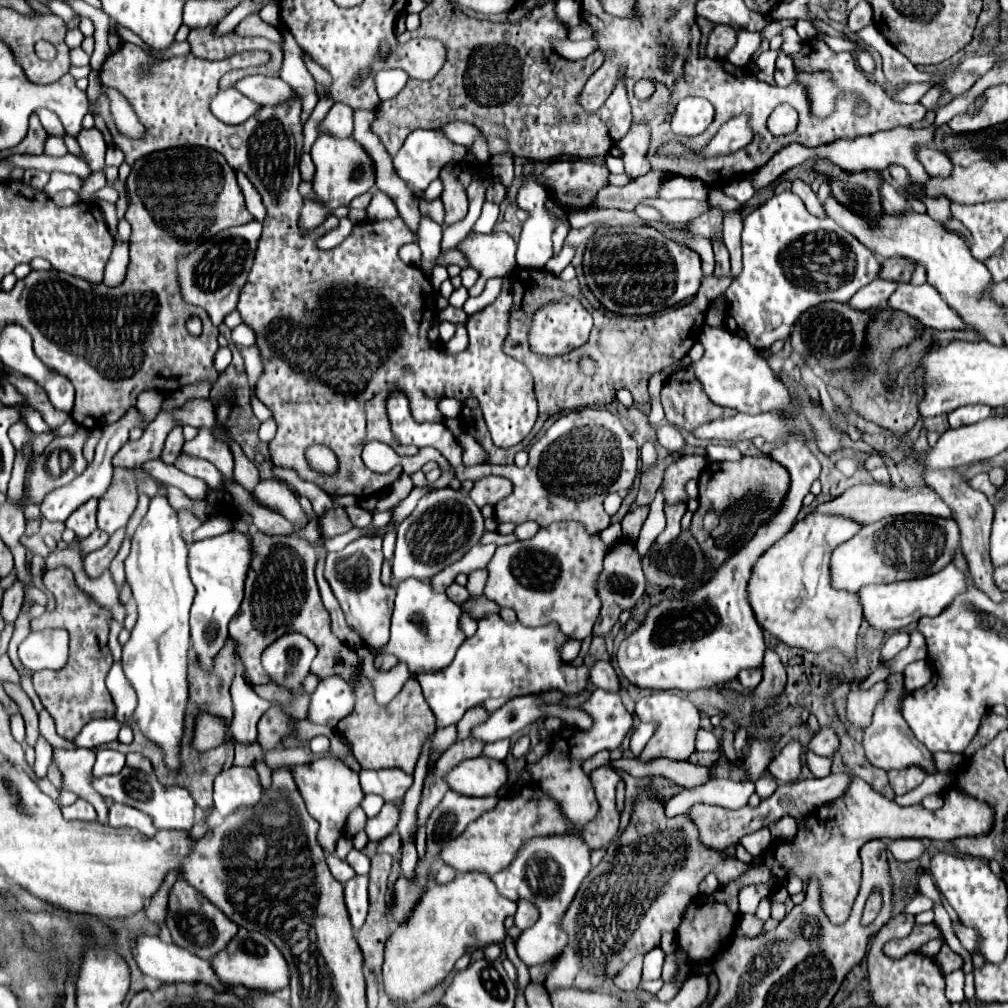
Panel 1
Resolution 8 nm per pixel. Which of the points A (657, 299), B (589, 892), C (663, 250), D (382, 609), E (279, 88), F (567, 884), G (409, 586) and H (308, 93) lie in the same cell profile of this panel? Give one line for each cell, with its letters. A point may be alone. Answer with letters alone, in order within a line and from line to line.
A C
B
D
E
F
G
H

